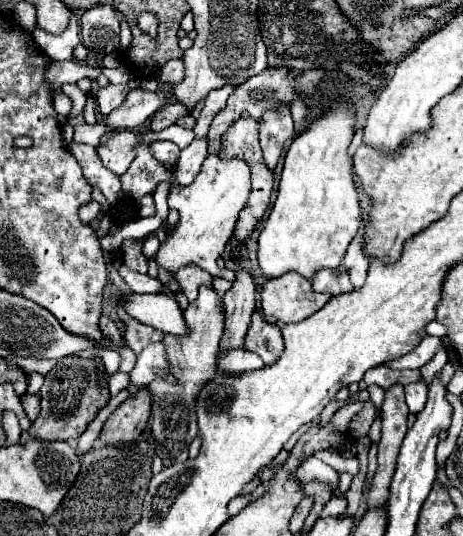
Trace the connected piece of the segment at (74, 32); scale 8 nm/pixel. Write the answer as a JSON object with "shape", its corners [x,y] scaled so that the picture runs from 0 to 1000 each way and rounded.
{"shape":[[[156,30],[151,45],[143,52],[143,60],[117,67],[95,60],[86,49],[73,49],[69,67],[78,75],[78,82],[95,93],[95,101],[104,101],[112,112],[156,112],[160,108],[160,90],[177,78],[173,71],[173,49],[168,49],[168,34]]]}

